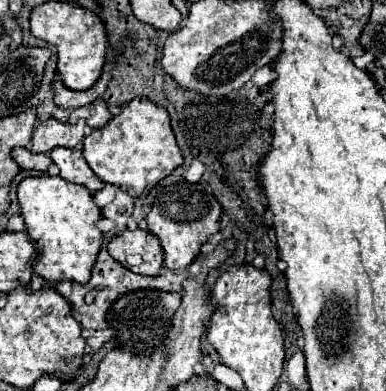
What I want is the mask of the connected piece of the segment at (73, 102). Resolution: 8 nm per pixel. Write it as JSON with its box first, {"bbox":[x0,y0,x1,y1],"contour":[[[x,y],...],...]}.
{"bbox":[52,64,114,110],"contour":[[[106,64],[104,66],[104,72],[100,76],[100,80],[90,88],[90,90],[84,90],[84,92],[72,92],[68,90],[62,80],[58,78],[58,74],[52,78],[52,92],[54,92],[54,104],[58,108],[66,108],[66,110],[74,110],[74,108],[80,108],[80,106],[86,106],[90,102],[94,102],[96,98],[100,98],[108,86],[108,78],[110,78],[110,70],[112,70],[114,64]]]}

